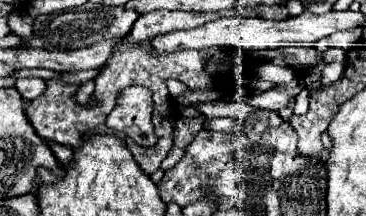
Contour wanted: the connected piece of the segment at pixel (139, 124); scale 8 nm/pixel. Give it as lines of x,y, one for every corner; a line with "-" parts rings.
142,86
124,88
118,94
116,106
110,112
106,126
126,134
142,148
150,148
158,142
152,124
152,92

